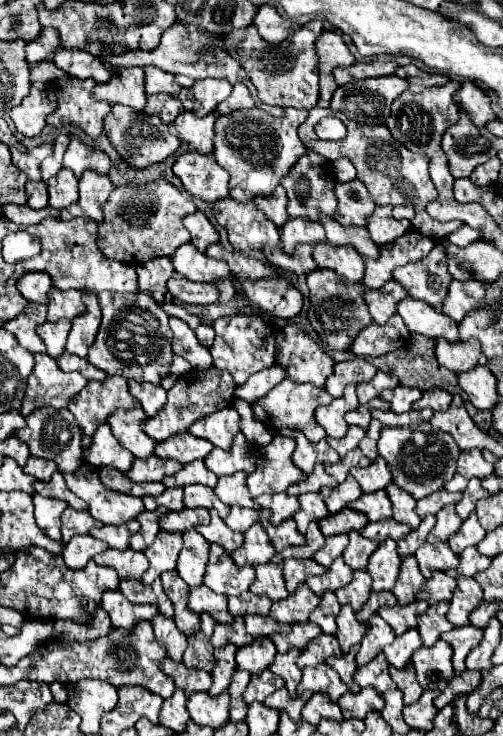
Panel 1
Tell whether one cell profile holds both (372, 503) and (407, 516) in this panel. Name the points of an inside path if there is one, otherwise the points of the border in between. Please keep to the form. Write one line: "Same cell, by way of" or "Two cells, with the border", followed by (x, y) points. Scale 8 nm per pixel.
Two cells, with the border (385, 489), (387, 491), (389, 500), (392, 504), (392, 517)

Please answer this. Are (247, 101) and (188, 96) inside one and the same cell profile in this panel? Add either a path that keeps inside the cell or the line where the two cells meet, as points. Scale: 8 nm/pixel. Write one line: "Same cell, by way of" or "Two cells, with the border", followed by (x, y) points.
Two cells, with the border (216, 113), (217, 106), (223, 100), (225, 100), (225, 98), (228, 98), (231, 95), (233, 86)

